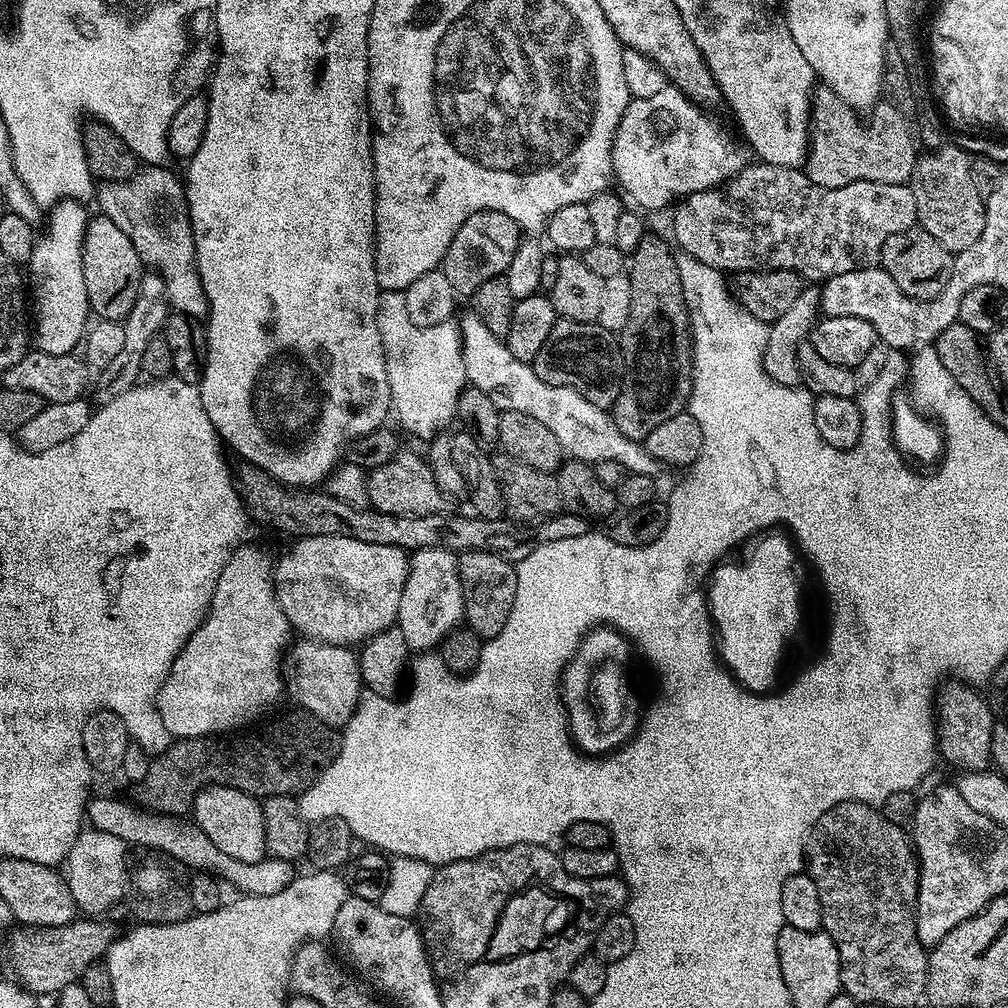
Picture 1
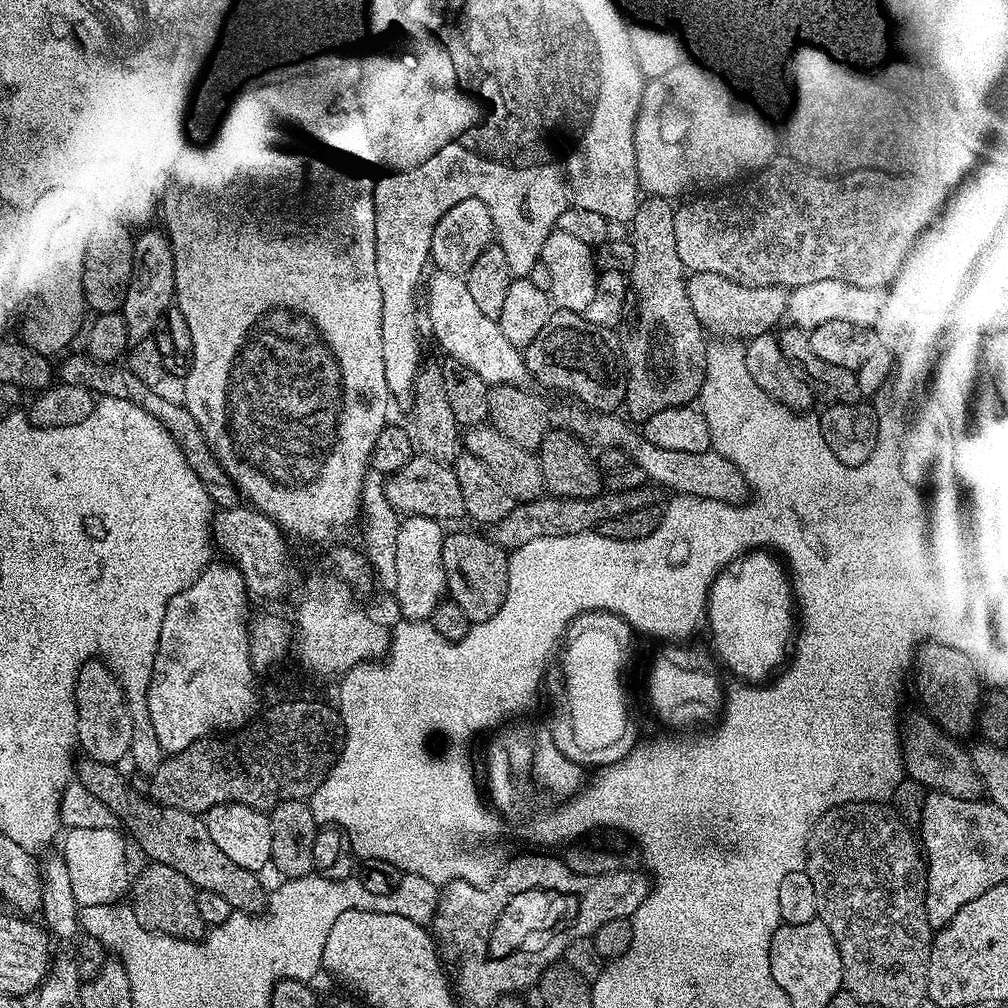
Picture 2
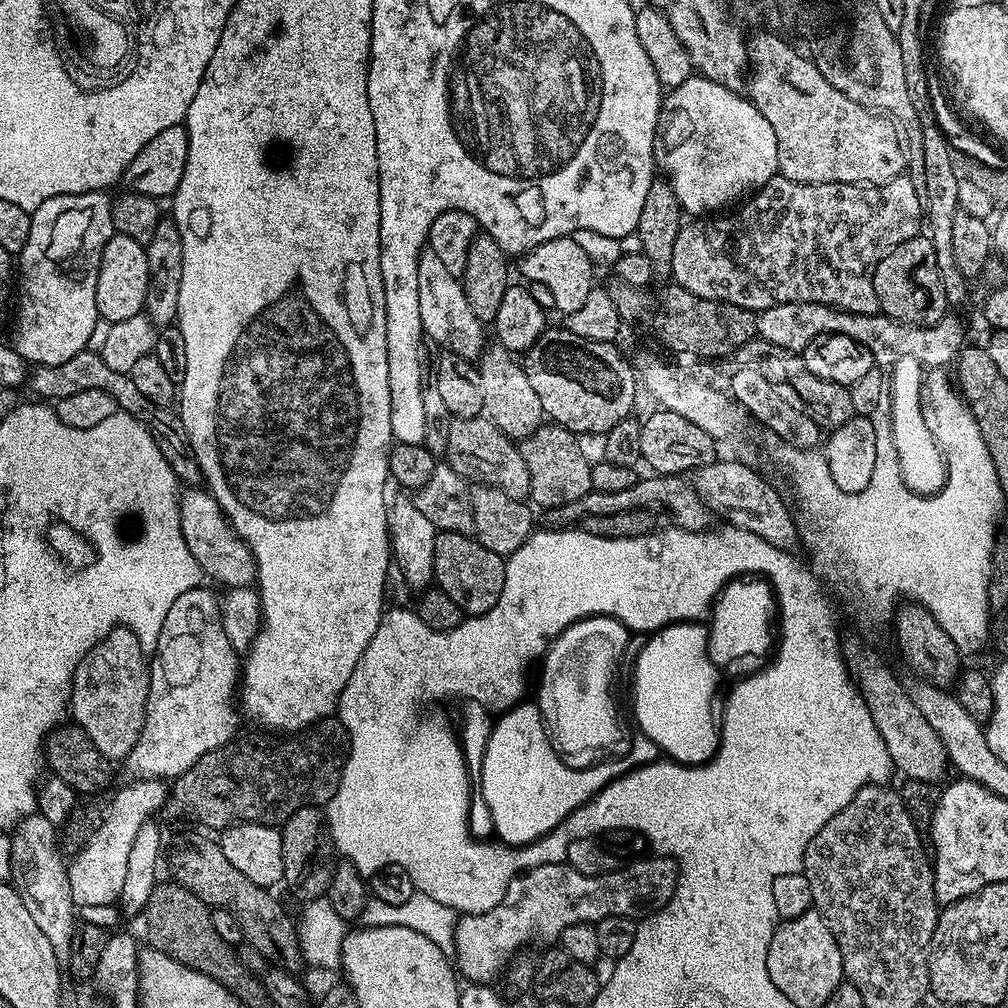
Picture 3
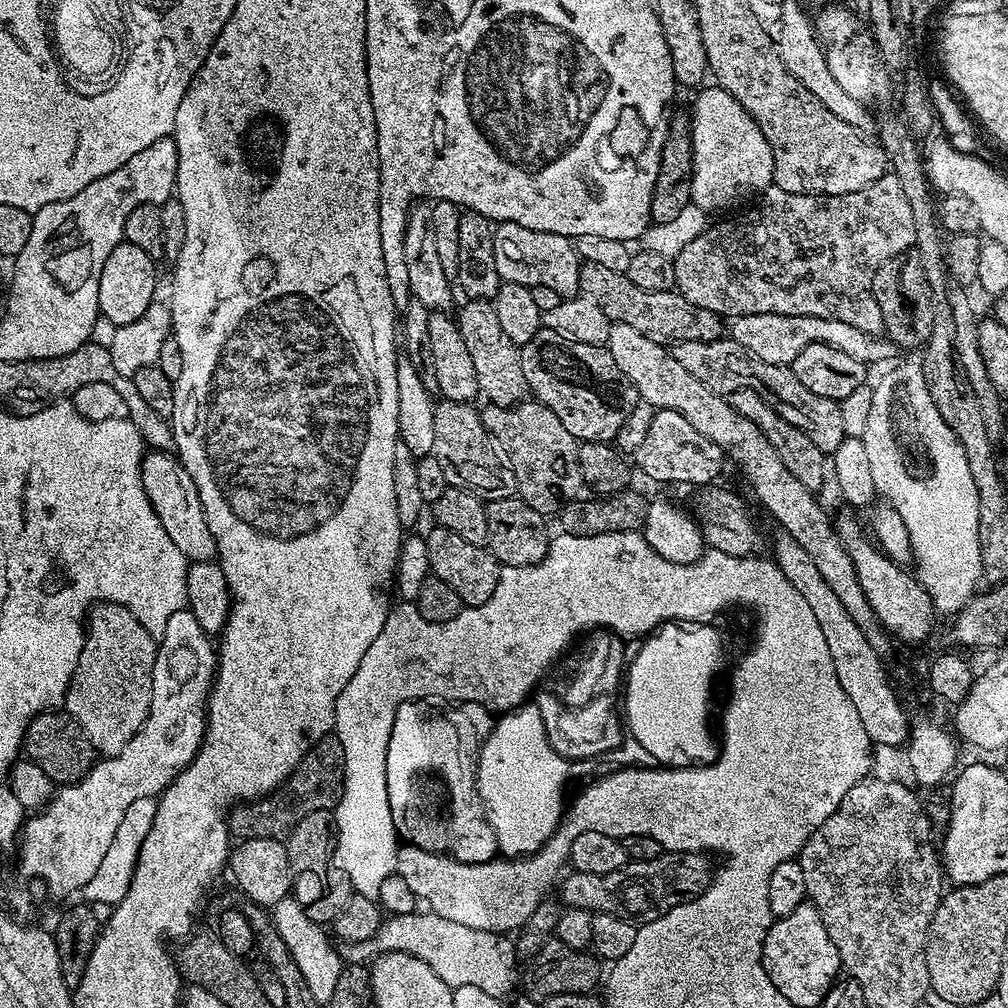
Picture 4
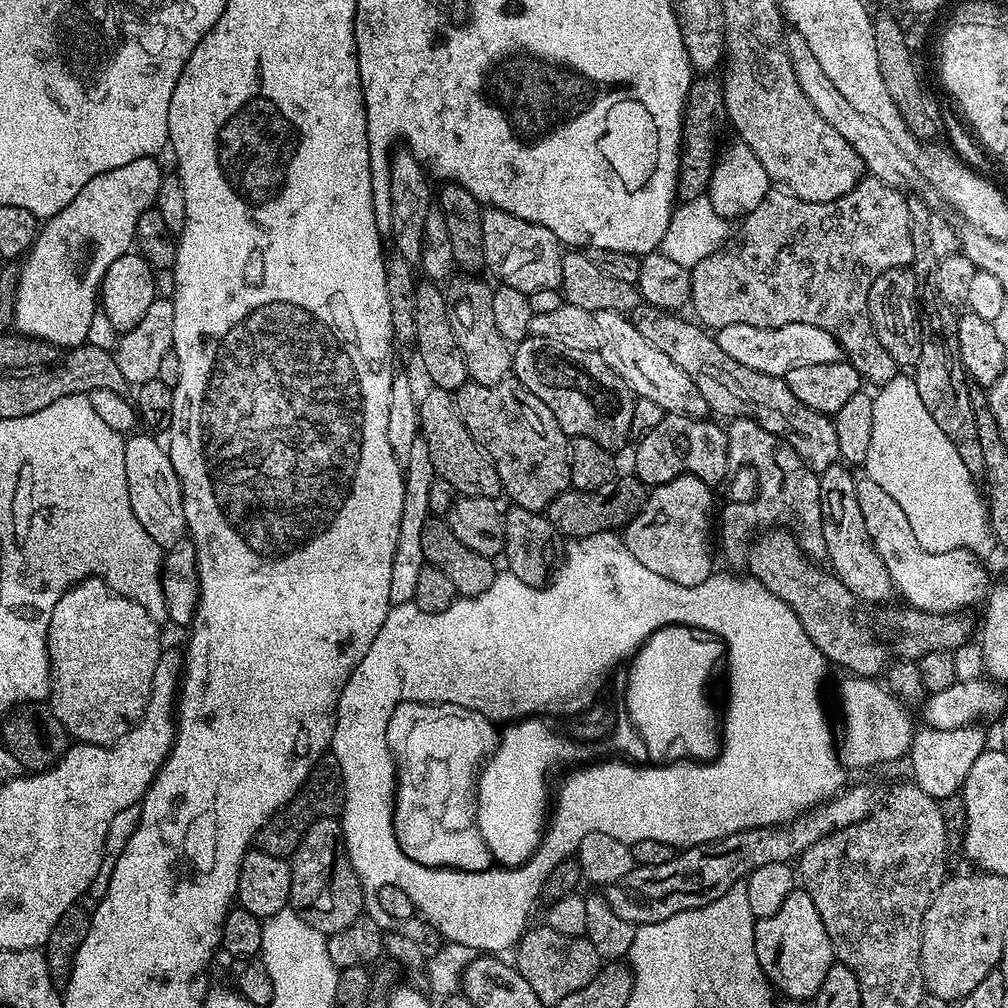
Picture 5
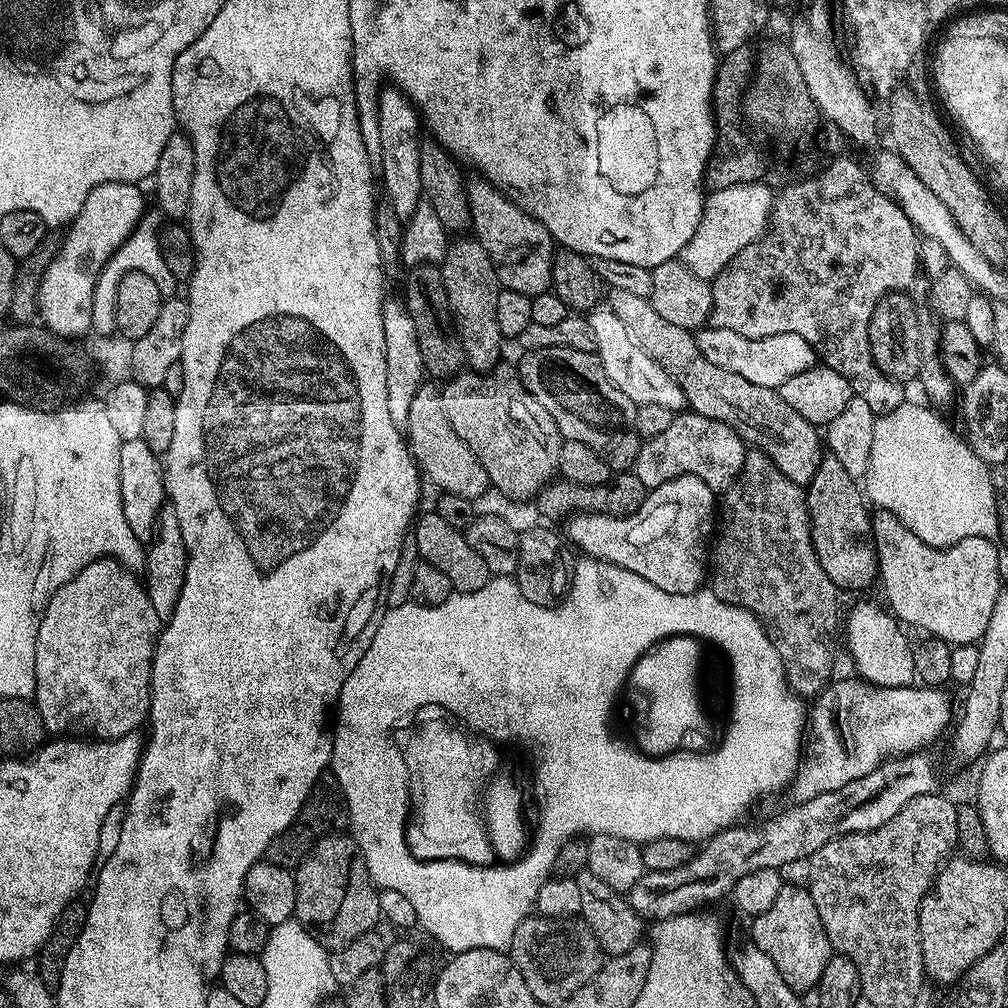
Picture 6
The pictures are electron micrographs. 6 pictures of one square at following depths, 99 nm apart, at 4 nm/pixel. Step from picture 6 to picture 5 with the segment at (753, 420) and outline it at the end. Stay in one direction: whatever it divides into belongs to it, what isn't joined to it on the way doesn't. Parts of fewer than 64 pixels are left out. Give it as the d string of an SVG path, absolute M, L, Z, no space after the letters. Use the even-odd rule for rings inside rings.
M651 306L643 310L644 313L641 311L635 317L636 329L654 346L658 346L658 350L662 350L662 354L666 354L666 358L670 358L674 366L682 366L682 370L690 374L694 386L702 390L702 398L706 398L713 413L723 410L725 396L730 403L737 404L745 413L755 413L763 421L767 432L797 436L800 441L795 441L796 452L817 474L826 471L830 465L840 460L838 434L833 417L818 410L810 410L806 402L798 402L794 390L790 390L784 379L750 370L750 366L742 366L742 362L734 362L730 354L722 354L715 339L705 329L691 319L683 320L680 314L669 314Z

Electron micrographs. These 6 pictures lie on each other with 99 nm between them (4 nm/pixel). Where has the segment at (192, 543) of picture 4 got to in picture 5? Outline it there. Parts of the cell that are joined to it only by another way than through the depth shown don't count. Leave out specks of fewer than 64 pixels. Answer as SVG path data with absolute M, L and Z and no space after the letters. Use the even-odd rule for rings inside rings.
M146 432L129 435L125 439L123 461L126 469L127 493L130 506L142 528L154 538L162 550L173 548L178 541L185 539L187 524L182 498L181 480L174 471L167 449Z

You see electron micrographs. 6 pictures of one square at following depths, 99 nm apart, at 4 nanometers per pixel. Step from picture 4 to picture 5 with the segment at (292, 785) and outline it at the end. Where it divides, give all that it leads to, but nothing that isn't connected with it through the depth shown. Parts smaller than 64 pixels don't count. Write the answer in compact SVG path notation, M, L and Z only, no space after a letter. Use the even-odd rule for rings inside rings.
M324 758L312 770L307 787L296 793L294 799L285 804L276 815L271 816L256 831L255 847L266 854L285 858L291 857L298 847L300 839L306 834L309 826L320 817L339 817L342 812L342 781L340 765L335 759Z

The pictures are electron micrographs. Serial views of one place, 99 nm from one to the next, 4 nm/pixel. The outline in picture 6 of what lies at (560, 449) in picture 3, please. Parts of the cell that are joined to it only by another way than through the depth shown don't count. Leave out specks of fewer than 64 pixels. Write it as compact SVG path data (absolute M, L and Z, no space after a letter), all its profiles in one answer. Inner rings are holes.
M505 362L483 373L475 370L461 370L447 381L448 385L440 388L442 410L446 410L446 418L450 418L450 426L466 446L482 462L488 475L489 485L497 488L504 496L512 500L531 501L558 472L558 450L562 439L554 418L525 390L520 383L520 373Z

